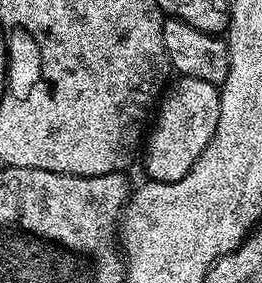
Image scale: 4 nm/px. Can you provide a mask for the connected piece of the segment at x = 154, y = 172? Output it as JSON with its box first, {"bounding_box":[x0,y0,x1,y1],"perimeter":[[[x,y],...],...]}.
{"bounding_box":[144,76,220,182],"perimeter":[[[183,76],[175,81],[165,89],[157,105],[152,127],[144,140],[145,175],[160,182],[176,182],[184,178],[184,174],[192,170],[192,162],[204,154],[212,134],[216,134],[216,122],[220,122],[219,85],[191,76]]]}

